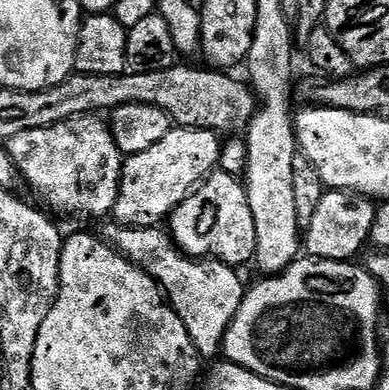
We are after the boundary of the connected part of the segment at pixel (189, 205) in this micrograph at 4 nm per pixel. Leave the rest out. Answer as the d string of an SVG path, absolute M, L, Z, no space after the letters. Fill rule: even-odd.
M220 170L206 176L192 194L174 212L169 213L167 231L178 248L194 260L218 260L224 264L238 265L248 264L255 257L255 218L251 218L245 185L238 177Z

